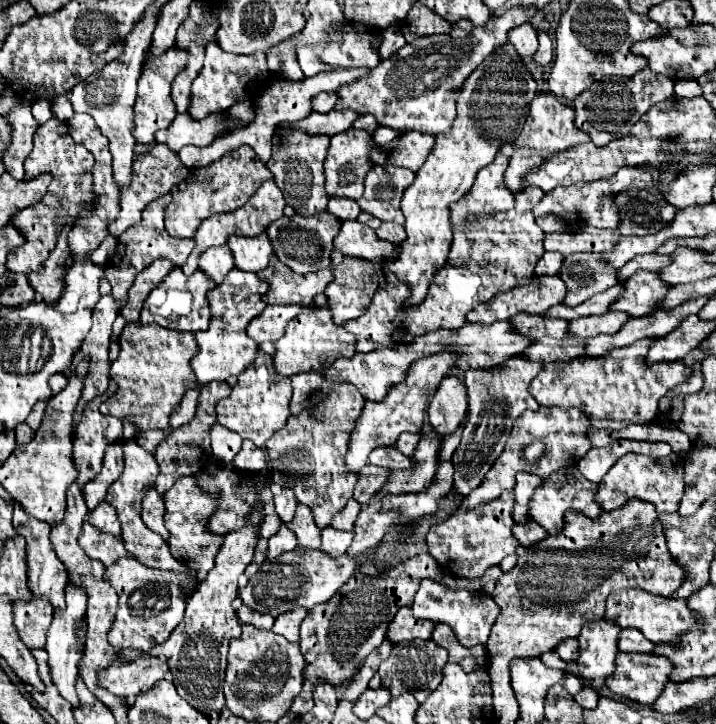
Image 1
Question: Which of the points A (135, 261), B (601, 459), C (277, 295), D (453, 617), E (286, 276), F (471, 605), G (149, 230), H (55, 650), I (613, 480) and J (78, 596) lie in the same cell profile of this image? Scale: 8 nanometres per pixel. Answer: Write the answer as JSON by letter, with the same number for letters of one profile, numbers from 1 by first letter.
{"A":1,"B":2,"C":3,"D":4,"E":3,"F":4,"G":1,"H":5,"I":6,"J":5}

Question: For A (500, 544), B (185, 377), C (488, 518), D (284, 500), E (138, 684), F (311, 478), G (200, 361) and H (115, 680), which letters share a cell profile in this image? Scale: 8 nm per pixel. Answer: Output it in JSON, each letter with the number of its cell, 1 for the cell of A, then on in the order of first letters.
{"A":1,"B":2,"C":1,"D":3,"E":4,"F":5,"G":6,"H":4}

